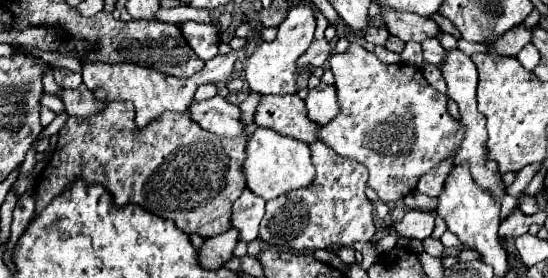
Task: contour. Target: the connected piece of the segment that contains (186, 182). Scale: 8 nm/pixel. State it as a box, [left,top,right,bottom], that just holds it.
[36,101,259,237]

